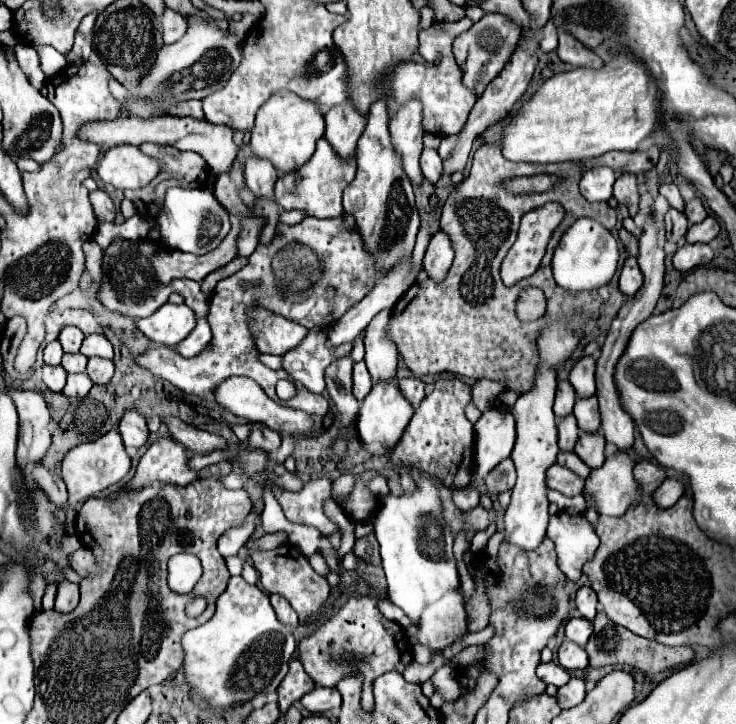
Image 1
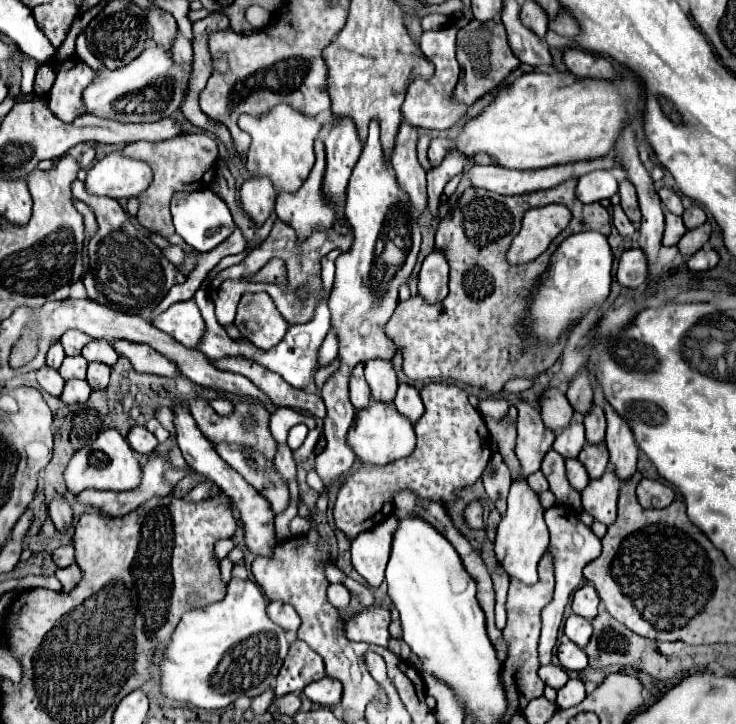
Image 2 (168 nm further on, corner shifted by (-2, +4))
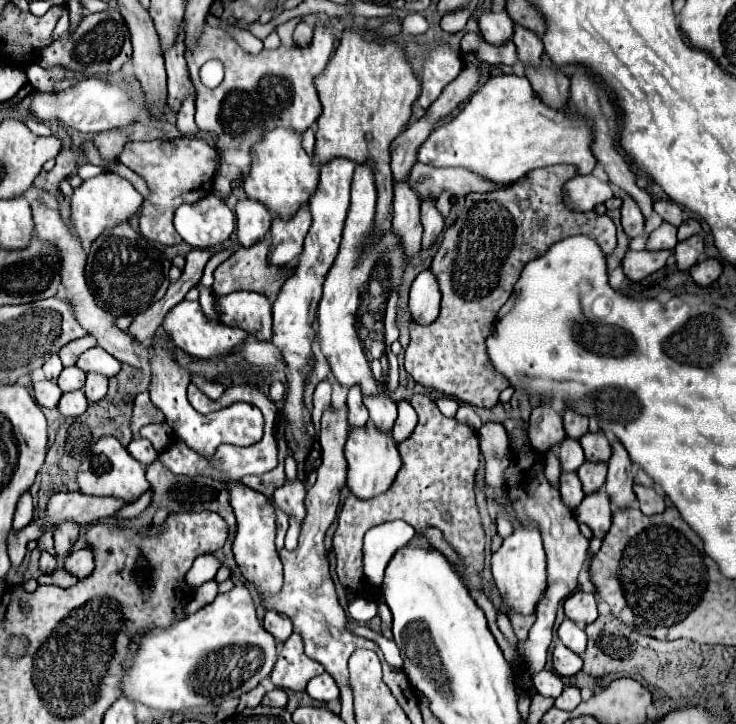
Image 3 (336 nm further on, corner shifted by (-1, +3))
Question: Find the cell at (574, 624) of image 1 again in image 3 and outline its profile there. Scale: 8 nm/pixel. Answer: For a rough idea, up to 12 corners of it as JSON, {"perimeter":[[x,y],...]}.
{"perimeter":[[571,619],[559,625],[557,635],[565,647],[581,655],[587,635]]}

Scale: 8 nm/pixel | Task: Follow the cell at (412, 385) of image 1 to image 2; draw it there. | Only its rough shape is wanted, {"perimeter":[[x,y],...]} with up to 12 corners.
{"perimeter":[[400,384],[394,406],[412,424],[422,416],[420,390]]}

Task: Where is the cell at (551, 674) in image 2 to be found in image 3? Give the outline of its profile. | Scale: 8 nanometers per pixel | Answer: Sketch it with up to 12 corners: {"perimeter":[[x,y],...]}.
{"perimeter":[[553,671],[533,675],[537,693],[557,699],[563,691],[561,677]]}

